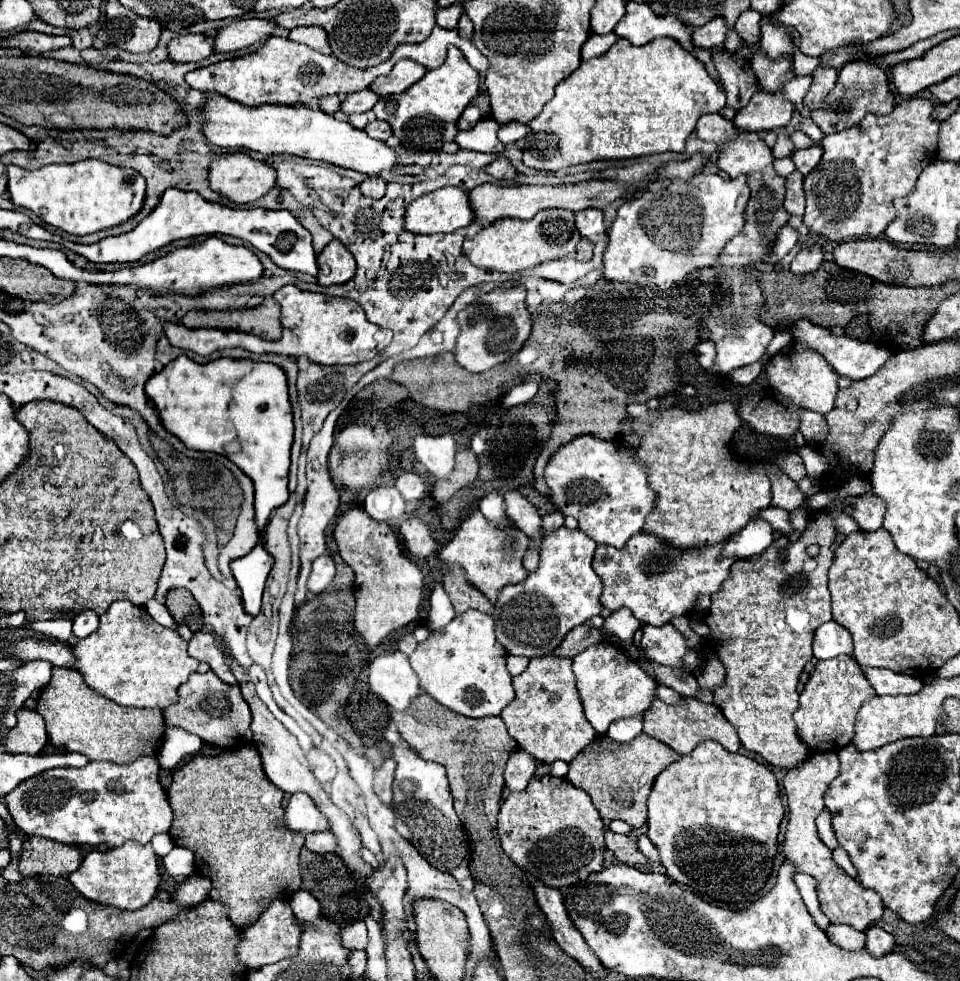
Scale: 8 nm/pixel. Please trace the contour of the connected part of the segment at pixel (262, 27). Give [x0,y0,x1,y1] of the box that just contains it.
[215,19,279,51]

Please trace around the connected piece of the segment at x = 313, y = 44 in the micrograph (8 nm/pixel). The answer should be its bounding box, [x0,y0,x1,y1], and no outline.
[289,27,331,55]

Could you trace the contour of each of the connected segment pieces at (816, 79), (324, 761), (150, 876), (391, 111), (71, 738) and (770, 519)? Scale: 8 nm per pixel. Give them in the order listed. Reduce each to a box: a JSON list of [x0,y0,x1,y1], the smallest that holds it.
[[803,65,839,111],[307,747,337,783],[69,841,161,911],[373,47,479,151],[35,667,163,763],[755,507,791,533]]

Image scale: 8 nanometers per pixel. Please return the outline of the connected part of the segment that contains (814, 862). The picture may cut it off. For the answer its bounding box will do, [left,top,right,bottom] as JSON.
[783,751,883,931]

